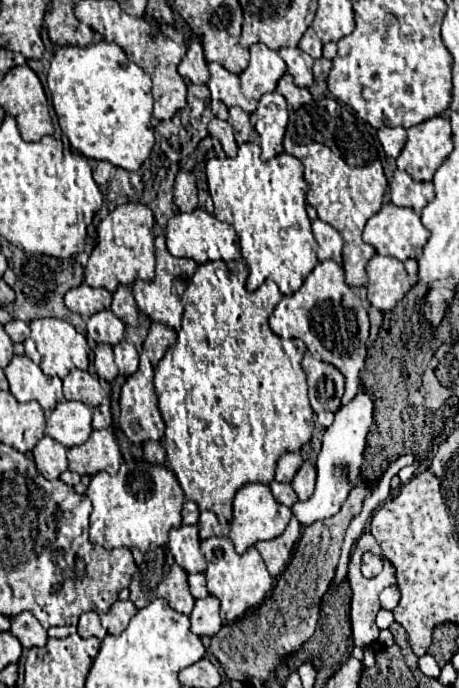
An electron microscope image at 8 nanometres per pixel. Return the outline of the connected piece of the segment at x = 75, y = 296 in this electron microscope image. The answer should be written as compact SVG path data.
M81 284L65 294L65 306L75 314L93 316L111 306L111 292L105 288L91 288Z

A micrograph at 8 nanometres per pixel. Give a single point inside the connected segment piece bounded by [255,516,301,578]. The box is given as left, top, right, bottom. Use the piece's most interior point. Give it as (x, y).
(277, 552)

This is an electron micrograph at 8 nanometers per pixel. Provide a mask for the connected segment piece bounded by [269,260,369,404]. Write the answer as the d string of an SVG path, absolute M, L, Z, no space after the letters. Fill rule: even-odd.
M319 262L293 296L281 298L269 318L269 324L271 330L281 338L301 338L311 356L333 364L345 376L345 394L341 398L343 404L357 394L359 372L367 358L369 316L367 308L361 306L361 300L345 284L345 272L337 262Z

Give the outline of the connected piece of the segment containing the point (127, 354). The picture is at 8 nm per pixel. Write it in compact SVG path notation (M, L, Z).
M123 340L117 346L113 346L113 352L115 352L115 364L121 376L131 376L139 368L139 354L133 344Z

